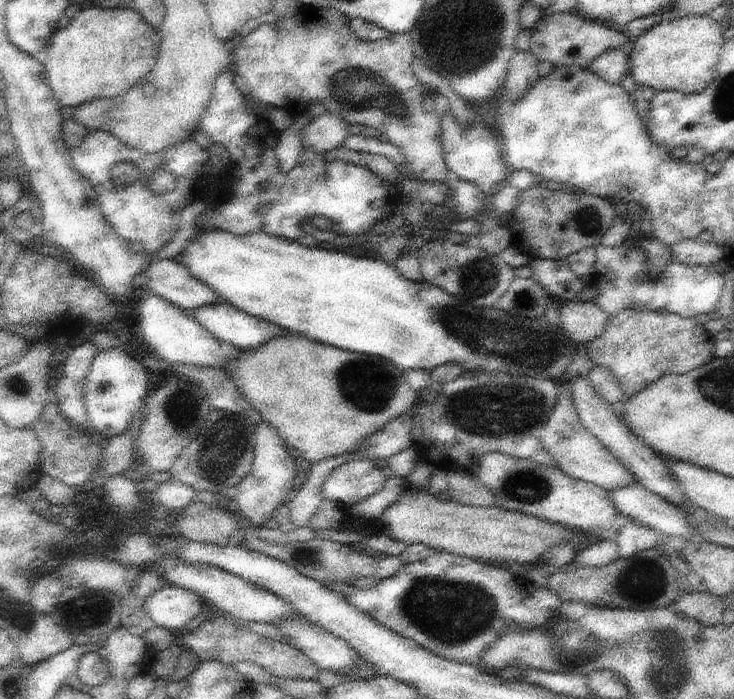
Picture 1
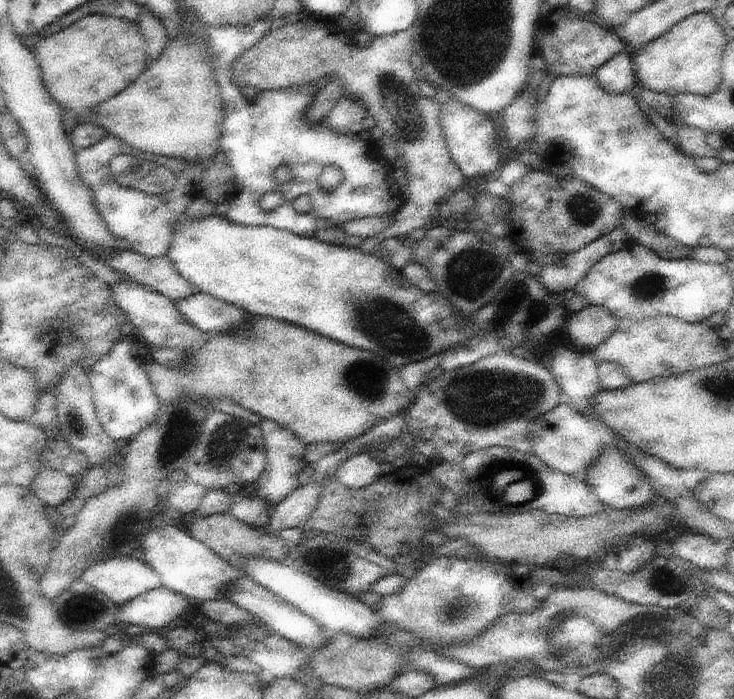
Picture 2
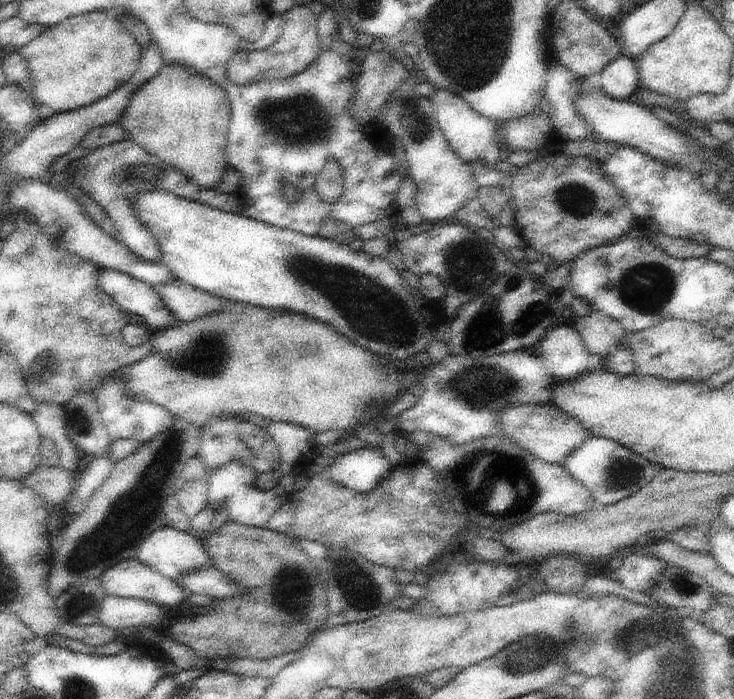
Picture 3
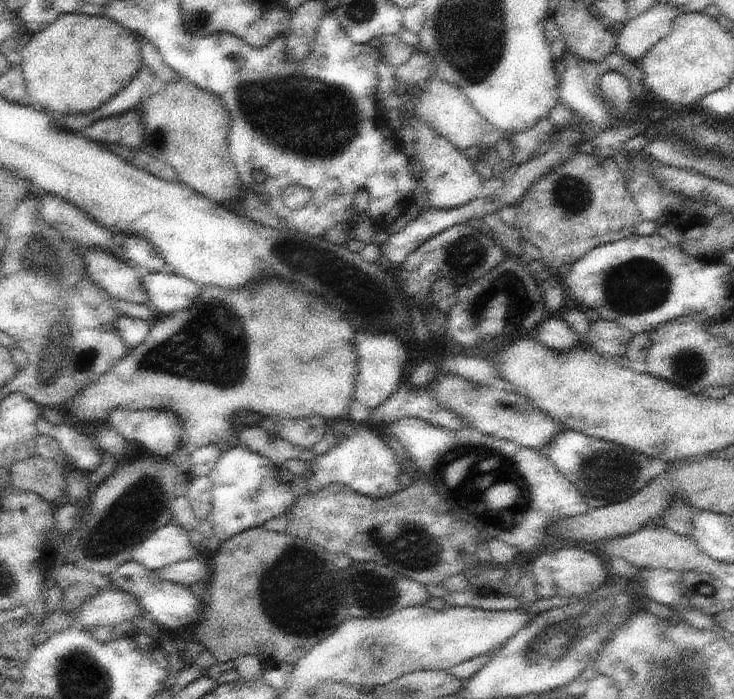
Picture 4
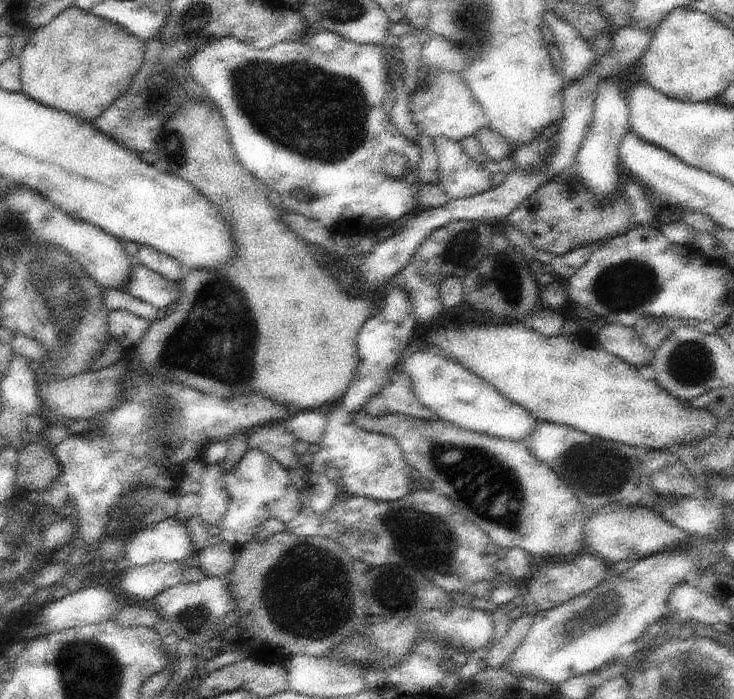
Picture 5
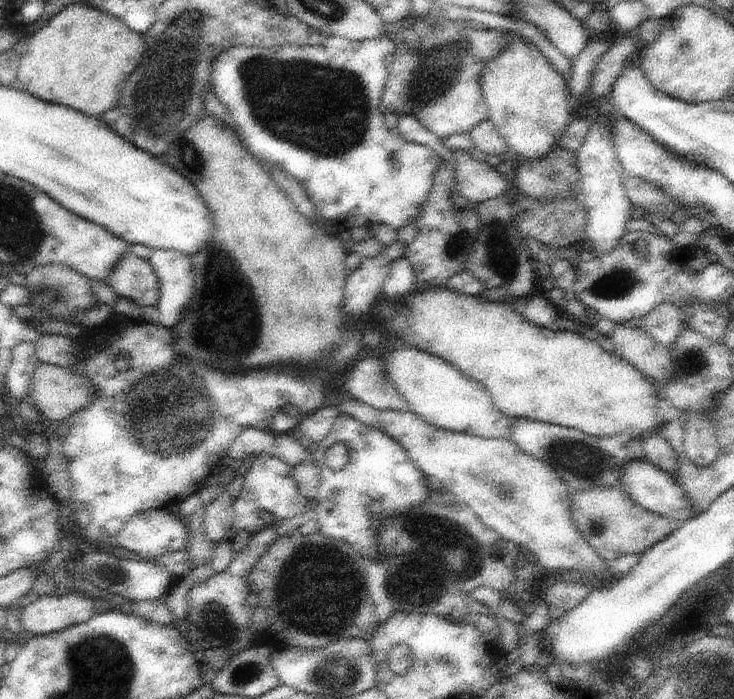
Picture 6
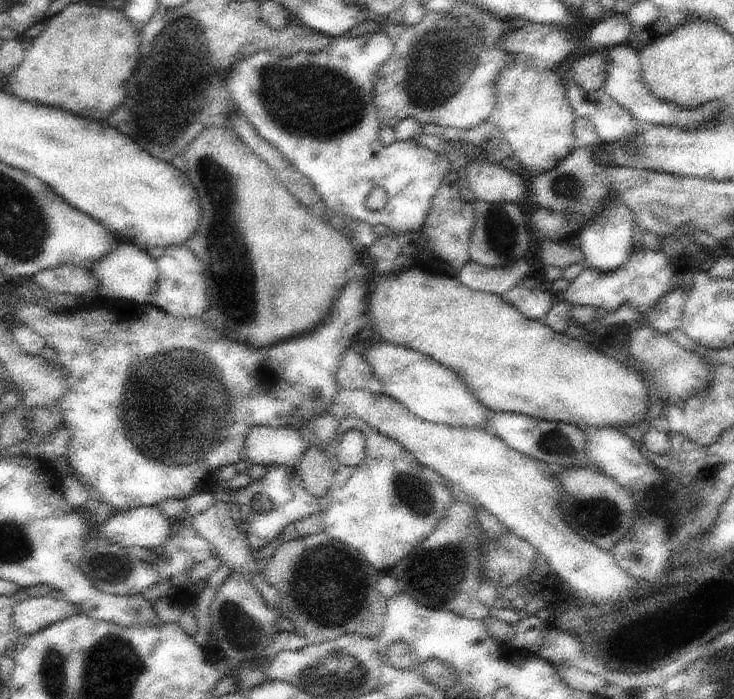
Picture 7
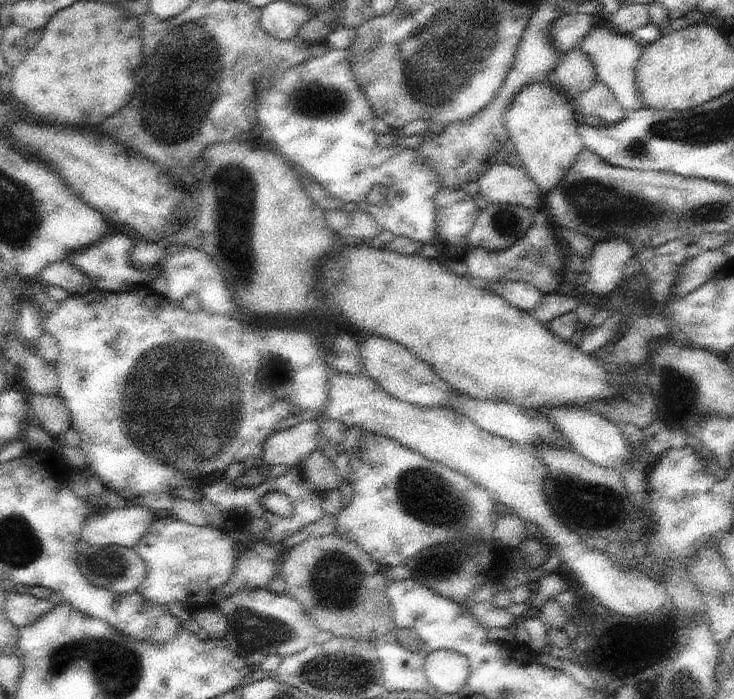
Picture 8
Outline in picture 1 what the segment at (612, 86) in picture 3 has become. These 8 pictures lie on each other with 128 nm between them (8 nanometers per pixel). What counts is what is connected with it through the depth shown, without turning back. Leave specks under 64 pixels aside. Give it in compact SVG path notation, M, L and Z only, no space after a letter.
M612 48L600 54L589 68L595 72L602 80L610 84L619 85L622 79L630 73L629 51L625 49Z

